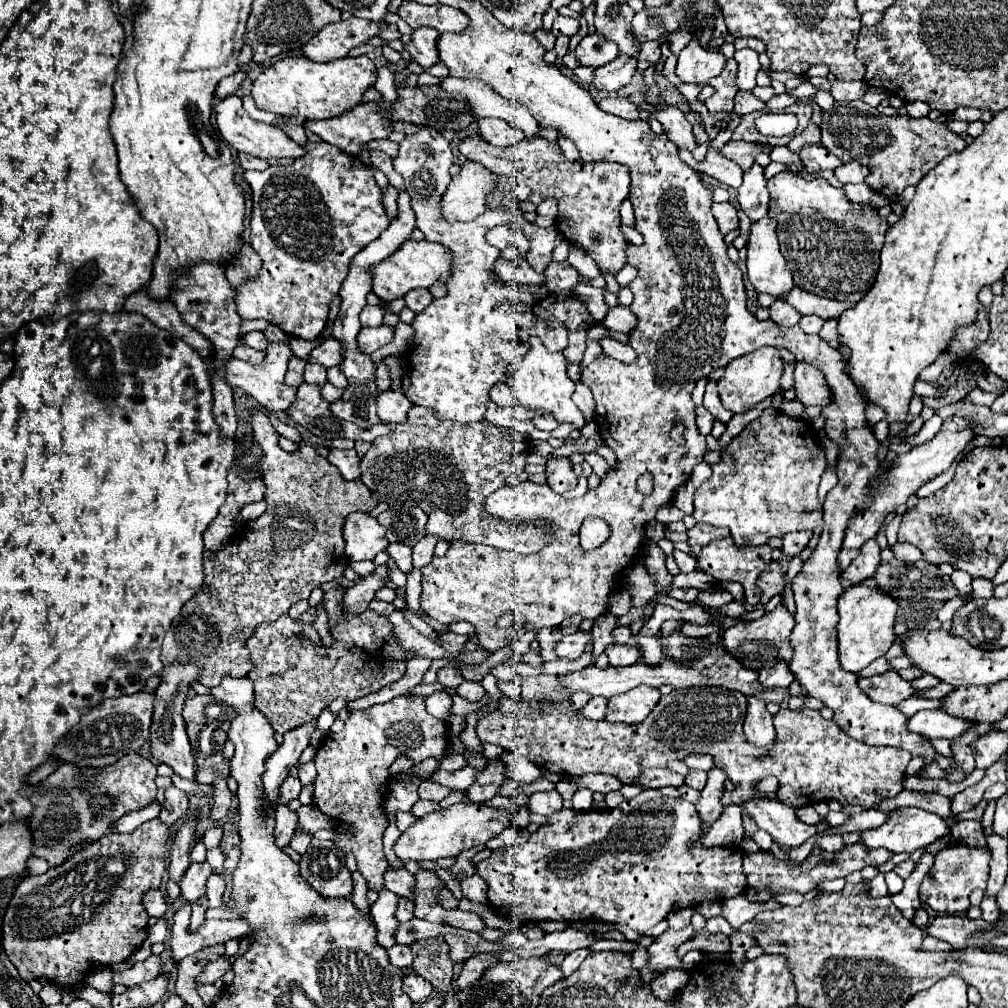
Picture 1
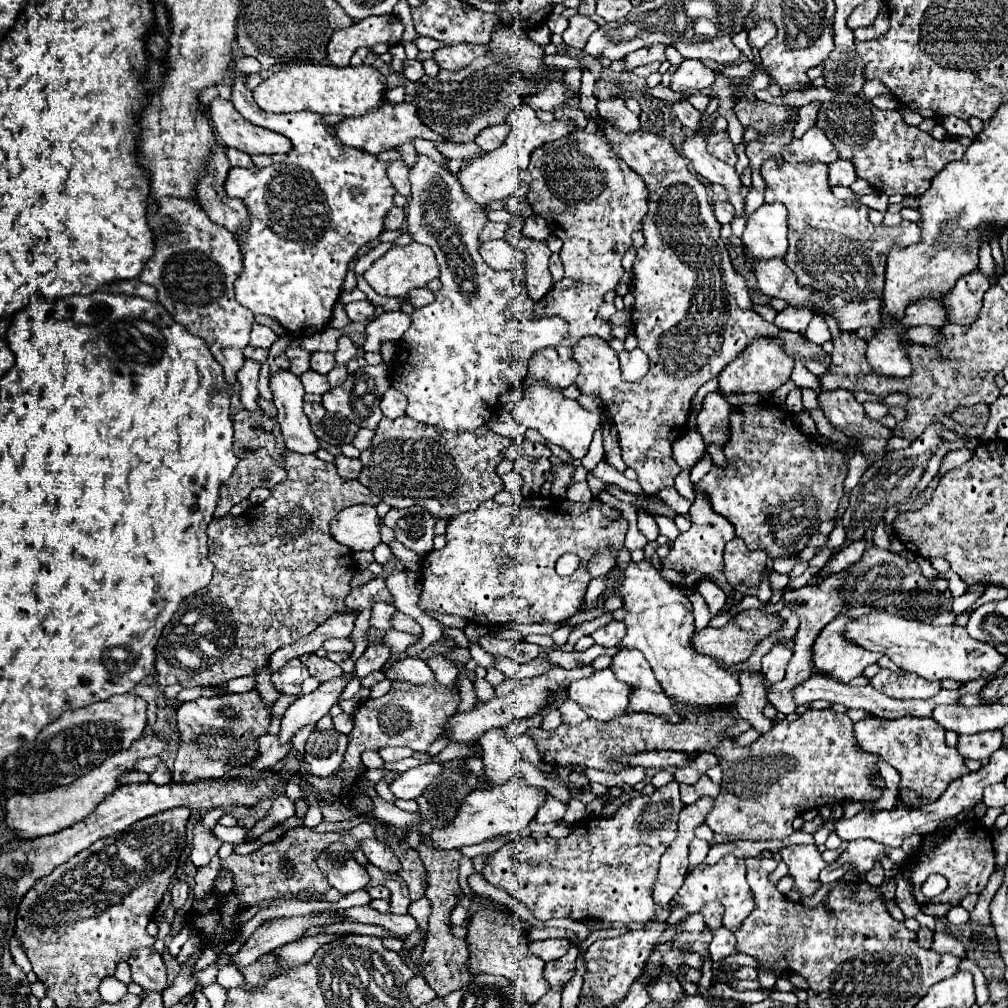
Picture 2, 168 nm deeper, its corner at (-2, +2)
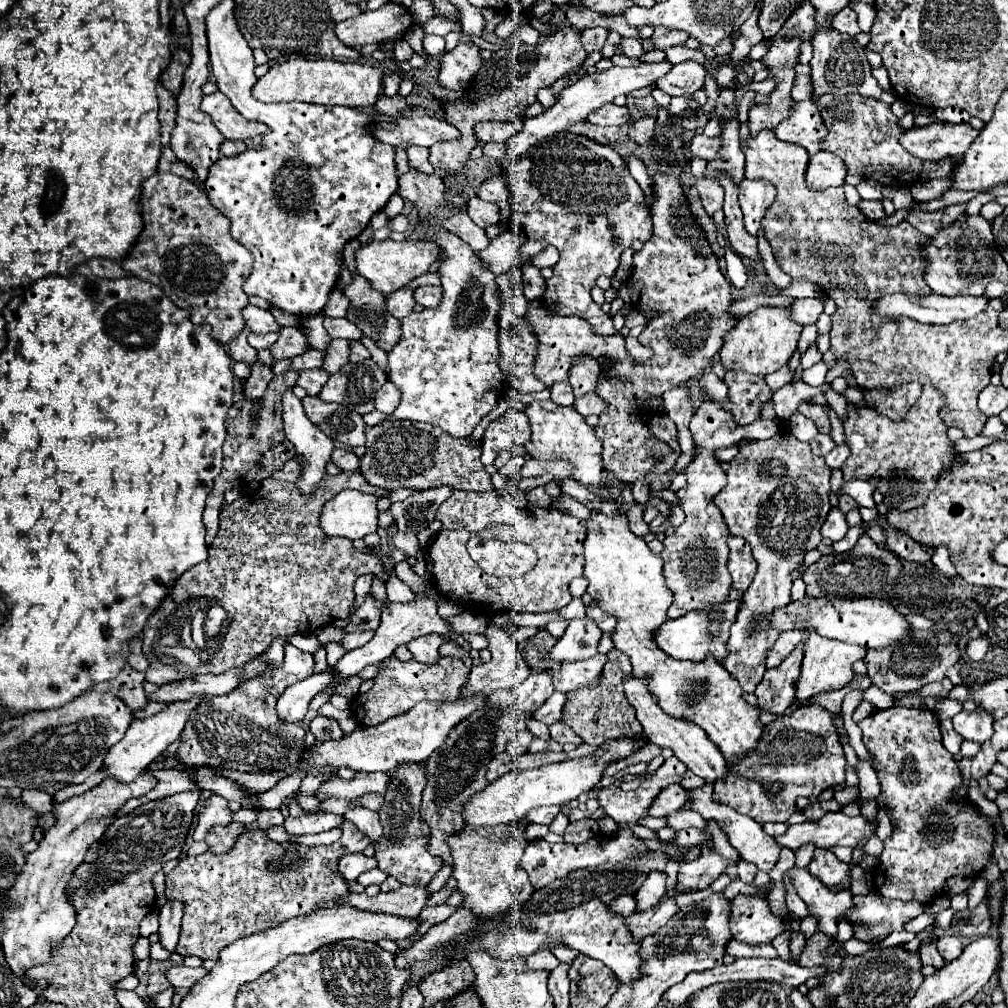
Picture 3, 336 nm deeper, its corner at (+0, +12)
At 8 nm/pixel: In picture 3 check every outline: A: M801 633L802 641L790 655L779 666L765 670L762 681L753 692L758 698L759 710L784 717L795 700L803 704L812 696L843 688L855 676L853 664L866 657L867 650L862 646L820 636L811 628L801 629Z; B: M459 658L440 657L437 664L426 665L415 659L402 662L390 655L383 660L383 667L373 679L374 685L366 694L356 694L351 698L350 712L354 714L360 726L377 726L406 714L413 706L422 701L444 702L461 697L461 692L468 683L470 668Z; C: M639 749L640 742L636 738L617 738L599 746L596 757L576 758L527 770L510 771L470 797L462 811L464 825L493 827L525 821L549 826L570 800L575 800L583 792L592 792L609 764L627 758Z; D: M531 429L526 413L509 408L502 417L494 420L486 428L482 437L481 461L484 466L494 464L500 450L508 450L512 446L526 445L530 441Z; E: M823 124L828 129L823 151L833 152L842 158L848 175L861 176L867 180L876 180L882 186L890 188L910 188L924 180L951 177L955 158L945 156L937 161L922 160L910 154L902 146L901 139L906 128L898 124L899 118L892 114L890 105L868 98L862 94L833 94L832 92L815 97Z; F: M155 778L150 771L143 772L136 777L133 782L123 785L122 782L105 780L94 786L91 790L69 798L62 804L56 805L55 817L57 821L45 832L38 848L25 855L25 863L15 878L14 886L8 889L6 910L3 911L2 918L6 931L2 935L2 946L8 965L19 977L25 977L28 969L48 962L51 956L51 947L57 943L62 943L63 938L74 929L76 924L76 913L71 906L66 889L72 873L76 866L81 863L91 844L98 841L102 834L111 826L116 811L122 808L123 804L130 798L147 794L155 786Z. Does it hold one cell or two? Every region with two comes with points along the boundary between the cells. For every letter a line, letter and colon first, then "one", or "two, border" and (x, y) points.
A: two, border (812, 630), (802, 647), (799, 676), (796, 682), (796, 699)
B: one
C: two, border (563, 806), (557, 803), (540, 805), (534, 808), (525, 817), (525, 820)
D: one
E: one
F: one

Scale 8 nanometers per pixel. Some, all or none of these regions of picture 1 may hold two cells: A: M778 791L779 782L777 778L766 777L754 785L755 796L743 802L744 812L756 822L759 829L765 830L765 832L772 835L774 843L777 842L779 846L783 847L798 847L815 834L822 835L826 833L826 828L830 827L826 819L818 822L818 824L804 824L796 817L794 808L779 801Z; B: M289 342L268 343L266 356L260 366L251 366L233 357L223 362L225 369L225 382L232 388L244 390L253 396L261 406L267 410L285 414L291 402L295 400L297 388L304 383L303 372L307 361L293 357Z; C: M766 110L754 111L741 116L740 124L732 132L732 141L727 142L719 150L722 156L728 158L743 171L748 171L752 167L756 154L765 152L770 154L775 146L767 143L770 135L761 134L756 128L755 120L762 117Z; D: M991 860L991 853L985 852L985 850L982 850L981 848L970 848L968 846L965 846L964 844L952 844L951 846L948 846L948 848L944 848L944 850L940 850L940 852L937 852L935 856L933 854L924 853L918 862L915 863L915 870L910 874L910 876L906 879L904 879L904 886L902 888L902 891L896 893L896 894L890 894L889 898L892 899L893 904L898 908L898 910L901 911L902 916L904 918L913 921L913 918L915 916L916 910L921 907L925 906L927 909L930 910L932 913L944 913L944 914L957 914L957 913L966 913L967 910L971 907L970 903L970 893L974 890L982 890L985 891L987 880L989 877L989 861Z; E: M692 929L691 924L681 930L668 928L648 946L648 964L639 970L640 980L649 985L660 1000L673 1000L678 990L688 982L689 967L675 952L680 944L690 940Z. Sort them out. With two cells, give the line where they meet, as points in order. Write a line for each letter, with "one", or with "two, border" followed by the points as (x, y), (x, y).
A: one
B: two, border (293, 357), (287, 364), (283, 383), (296, 389)
C: two, border (732, 141), (749, 141), (766, 142)
D: two, border (935, 856), (929, 872), (918, 886), (918, 897), (922, 905)
E: two, border (687, 971), (681, 968), (656, 969), (652, 973), (650, 984)

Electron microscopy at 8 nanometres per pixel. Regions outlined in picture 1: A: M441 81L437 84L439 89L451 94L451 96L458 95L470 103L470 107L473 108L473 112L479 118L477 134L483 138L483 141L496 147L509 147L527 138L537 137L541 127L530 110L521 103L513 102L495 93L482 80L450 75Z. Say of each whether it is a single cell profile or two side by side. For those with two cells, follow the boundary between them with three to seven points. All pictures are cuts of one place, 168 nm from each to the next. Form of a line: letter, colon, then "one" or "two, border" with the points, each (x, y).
A: two, border (479, 119), (487, 116), (499, 117), (518, 127), (527, 137)

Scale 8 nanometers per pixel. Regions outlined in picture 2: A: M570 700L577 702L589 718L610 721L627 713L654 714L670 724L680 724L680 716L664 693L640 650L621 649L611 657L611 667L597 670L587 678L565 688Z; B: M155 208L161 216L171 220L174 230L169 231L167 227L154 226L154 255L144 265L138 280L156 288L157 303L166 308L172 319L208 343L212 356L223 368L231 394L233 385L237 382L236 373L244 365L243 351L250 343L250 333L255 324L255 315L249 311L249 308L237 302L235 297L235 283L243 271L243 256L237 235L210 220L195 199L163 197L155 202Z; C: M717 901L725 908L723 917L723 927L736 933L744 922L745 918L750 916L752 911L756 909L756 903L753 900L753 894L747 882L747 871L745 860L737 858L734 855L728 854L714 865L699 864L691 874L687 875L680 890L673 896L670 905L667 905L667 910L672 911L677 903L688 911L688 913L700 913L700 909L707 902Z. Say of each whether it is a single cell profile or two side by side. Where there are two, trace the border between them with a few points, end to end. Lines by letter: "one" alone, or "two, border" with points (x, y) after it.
A: two, border (611, 667), (615, 676), (625, 682), (631, 689), (627, 712)
B: one
C: one

